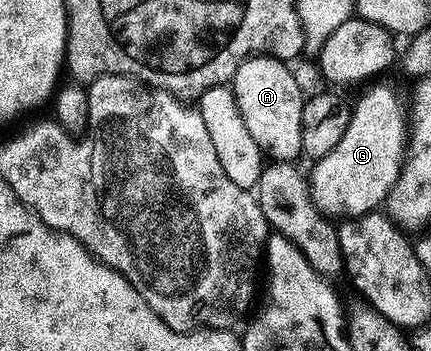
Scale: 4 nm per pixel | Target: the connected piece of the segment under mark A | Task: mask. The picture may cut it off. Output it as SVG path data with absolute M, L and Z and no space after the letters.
M250 55L237 68L231 82L243 123L247 123L247 131L251 131L251 139L255 139L262 154L273 161L296 162L302 156L301 112L305 97L296 75L289 68L277 57Z

